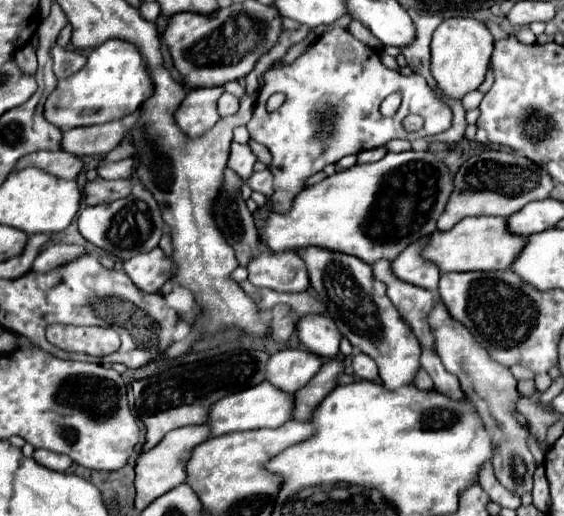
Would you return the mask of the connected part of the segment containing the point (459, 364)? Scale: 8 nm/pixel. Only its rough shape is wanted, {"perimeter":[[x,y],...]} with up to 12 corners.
{"perimeter":[[437,299],[429,325],[493,441],[497,479],[523,495],[535,459],[517,381]]}

